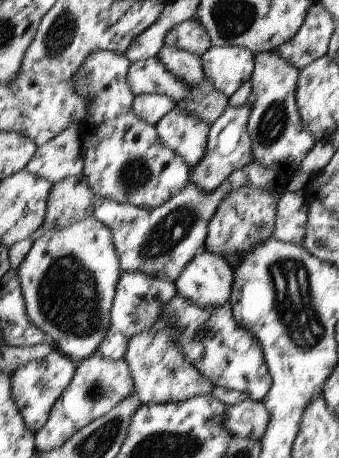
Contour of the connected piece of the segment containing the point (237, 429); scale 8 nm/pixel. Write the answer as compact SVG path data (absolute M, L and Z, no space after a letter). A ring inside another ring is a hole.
M252 399L229 405L224 414L223 427L229 435L260 441L270 417L263 401Z

